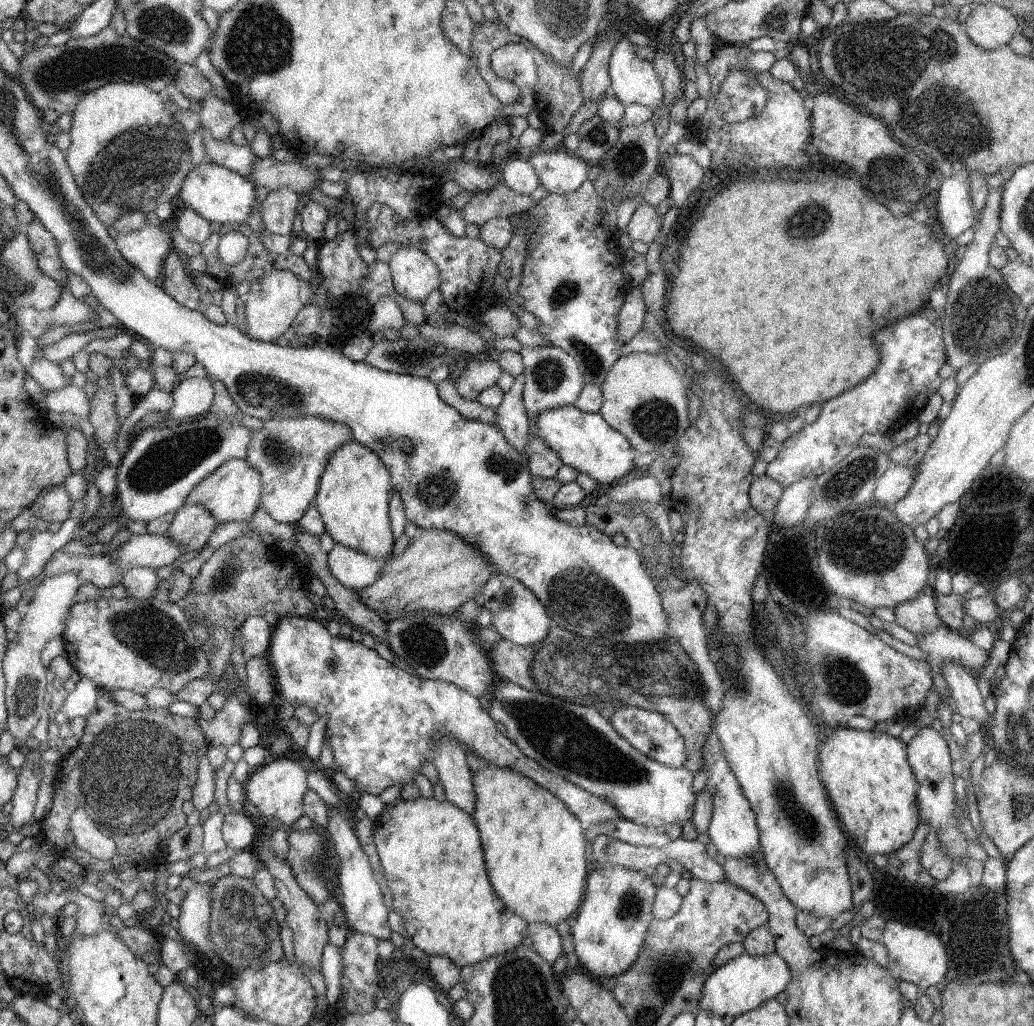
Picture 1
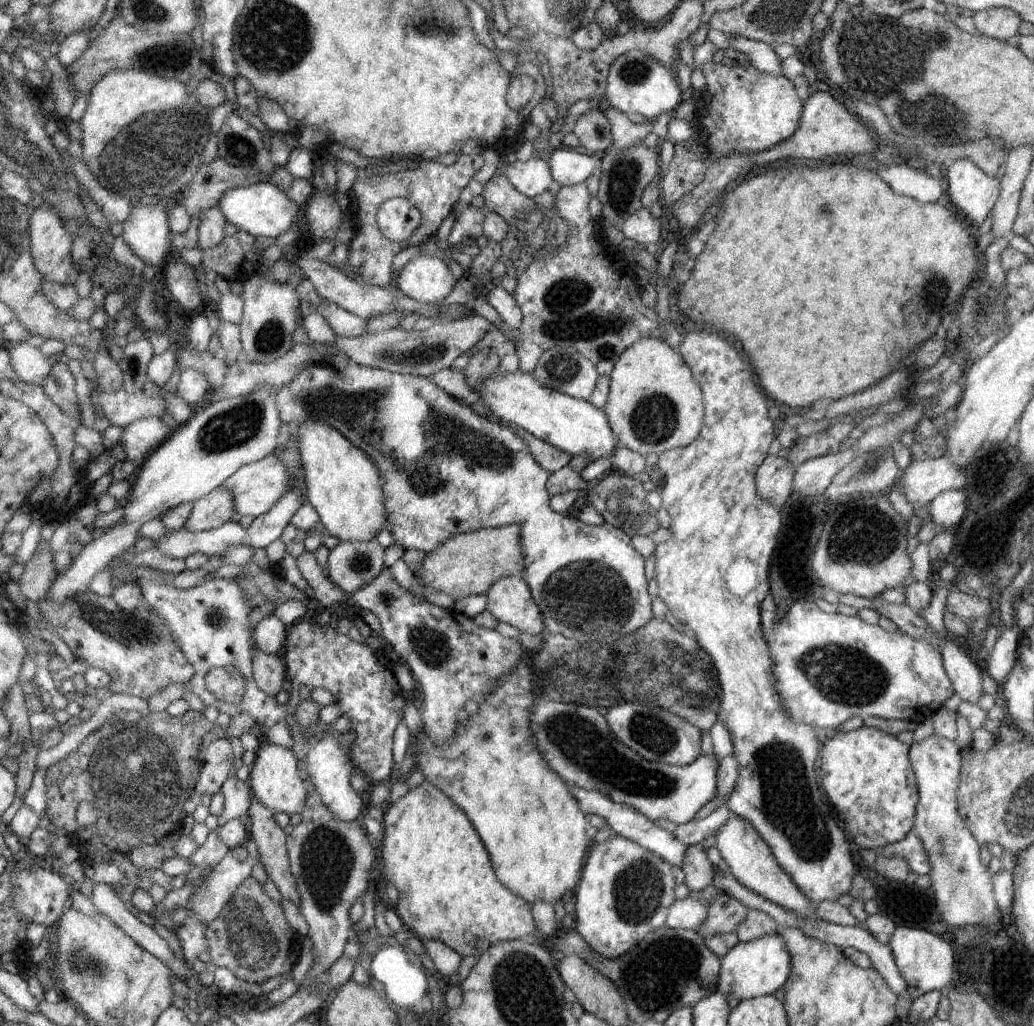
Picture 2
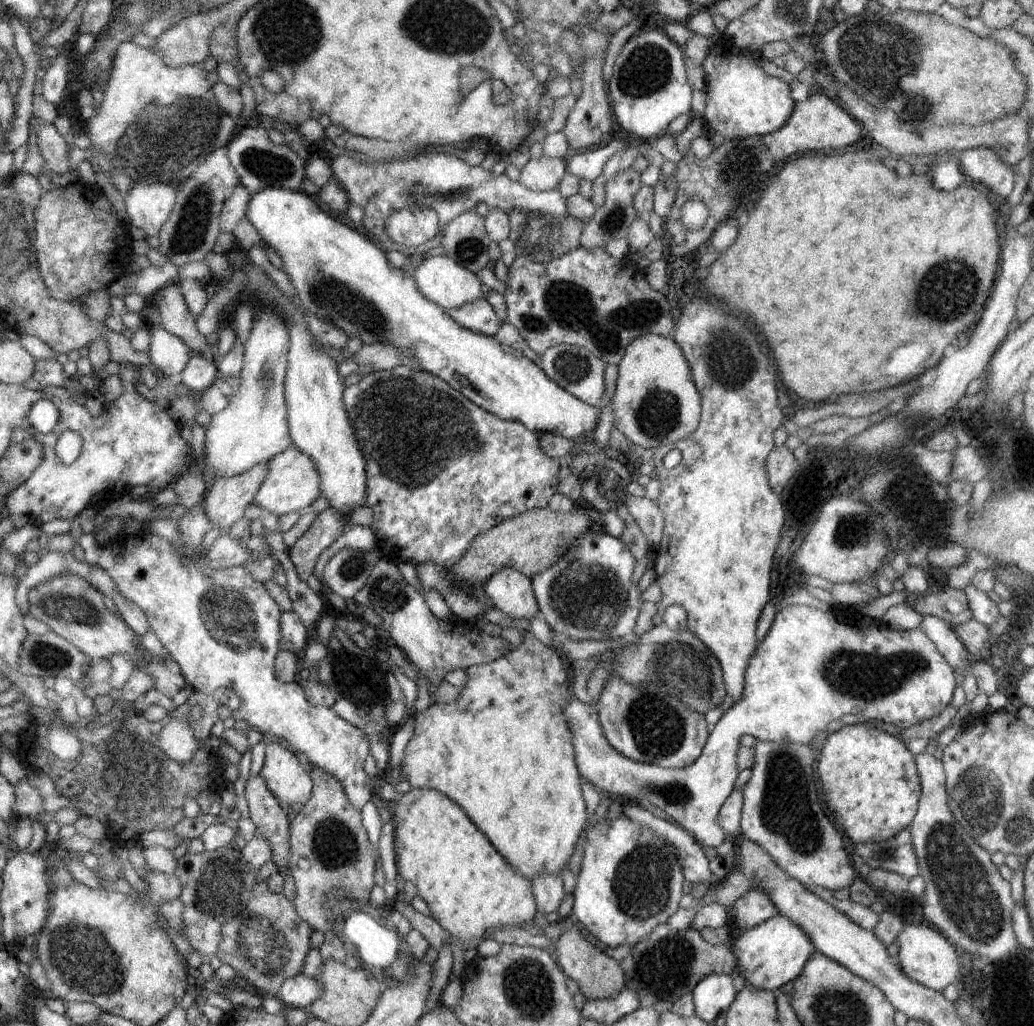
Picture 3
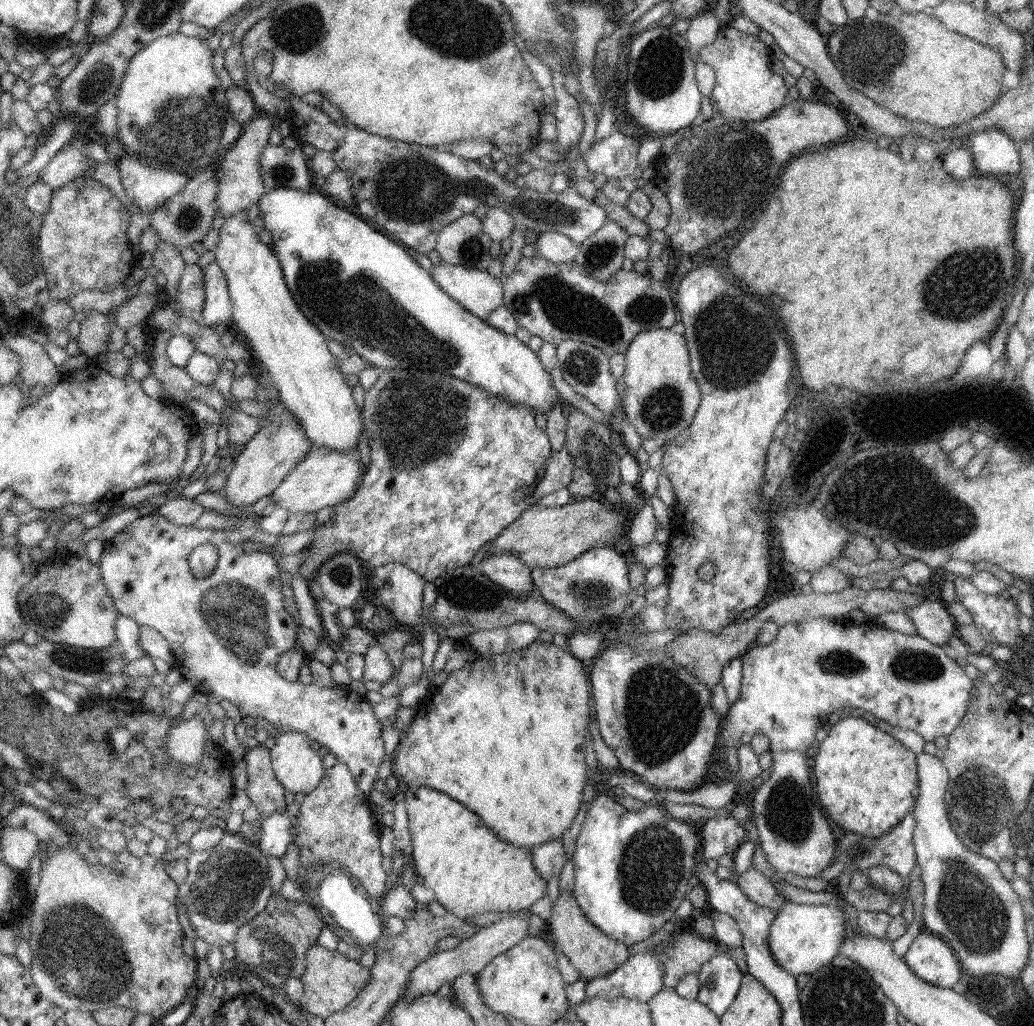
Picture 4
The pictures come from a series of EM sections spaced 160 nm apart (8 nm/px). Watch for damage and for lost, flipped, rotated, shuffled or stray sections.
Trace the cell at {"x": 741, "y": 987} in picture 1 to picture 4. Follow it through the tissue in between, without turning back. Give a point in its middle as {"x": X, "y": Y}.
{"x": 804, "y": 937}

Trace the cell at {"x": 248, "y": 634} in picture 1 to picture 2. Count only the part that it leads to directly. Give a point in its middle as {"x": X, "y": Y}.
{"x": 271, "y": 636}

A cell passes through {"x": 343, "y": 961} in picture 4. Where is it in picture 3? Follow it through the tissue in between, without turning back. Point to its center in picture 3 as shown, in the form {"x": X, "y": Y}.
{"x": 349, "y": 998}

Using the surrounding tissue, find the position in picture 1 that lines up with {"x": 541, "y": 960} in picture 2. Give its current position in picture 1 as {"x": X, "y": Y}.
{"x": 541, "y": 960}

